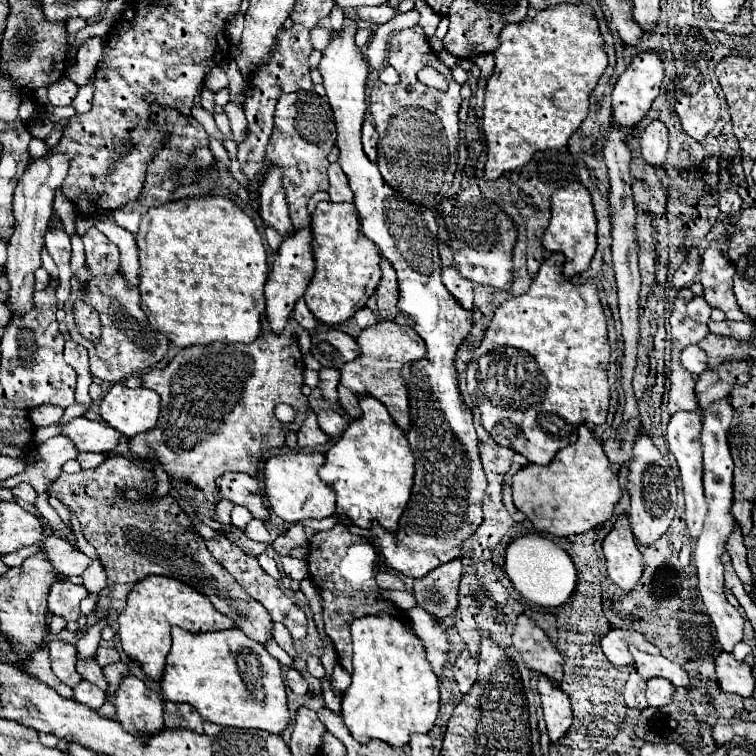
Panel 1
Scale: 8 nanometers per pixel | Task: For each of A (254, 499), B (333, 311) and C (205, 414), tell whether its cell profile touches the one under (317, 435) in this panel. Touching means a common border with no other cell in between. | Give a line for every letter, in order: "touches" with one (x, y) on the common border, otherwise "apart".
A: apart
B: apart
C: touches (303, 420)

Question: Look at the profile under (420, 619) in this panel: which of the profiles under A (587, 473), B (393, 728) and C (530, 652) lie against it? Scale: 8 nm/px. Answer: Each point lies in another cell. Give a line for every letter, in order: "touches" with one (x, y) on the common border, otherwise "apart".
A: apart
B: touches (424, 650)
C: apart

